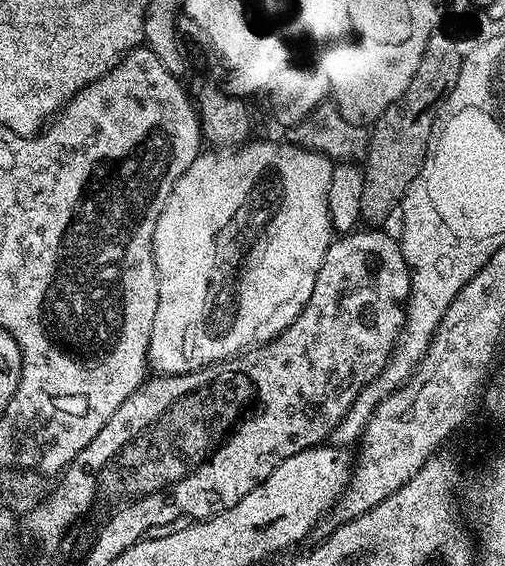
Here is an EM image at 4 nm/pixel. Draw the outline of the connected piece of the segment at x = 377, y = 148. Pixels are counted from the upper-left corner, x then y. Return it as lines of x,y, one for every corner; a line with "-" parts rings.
441,30
434,31
425,44
425,49
421,55
419,66
407,86
407,90
401,96
400,100
394,102
391,107
382,116
378,116
371,125
373,133
369,136
369,153
365,156
363,163
363,194
361,195
361,214
360,219
365,220
366,225
381,226
389,215
398,211
401,199
405,192
411,186
411,182
419,174
419,170
425,161
425,151
429,149
429,138
433,134
435,127
435,113
440,109
445,97
451,94
455,82
459,78
463,52
457,49
457,44
449,36
444,36

